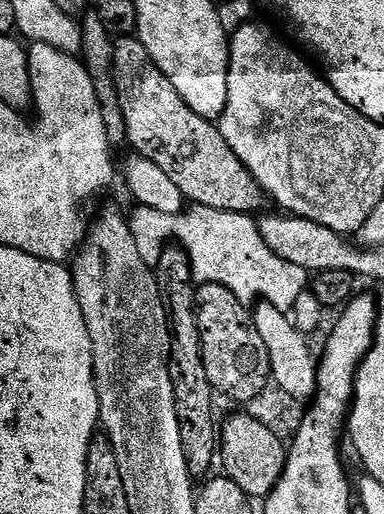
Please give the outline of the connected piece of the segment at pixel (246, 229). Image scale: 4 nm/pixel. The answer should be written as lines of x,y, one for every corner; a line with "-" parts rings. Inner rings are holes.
137,205
134,210
129,226
139,246
139,255
143,255
148,265
155,267
166,245
174,241
189,256
194,282
219,283
243,302
262,301
276,309
291,311
299,296
310,288
309,270
275,255
263,239
260,224
248,213
228,213
202,205
193,205
180,213
155,211
146,205

